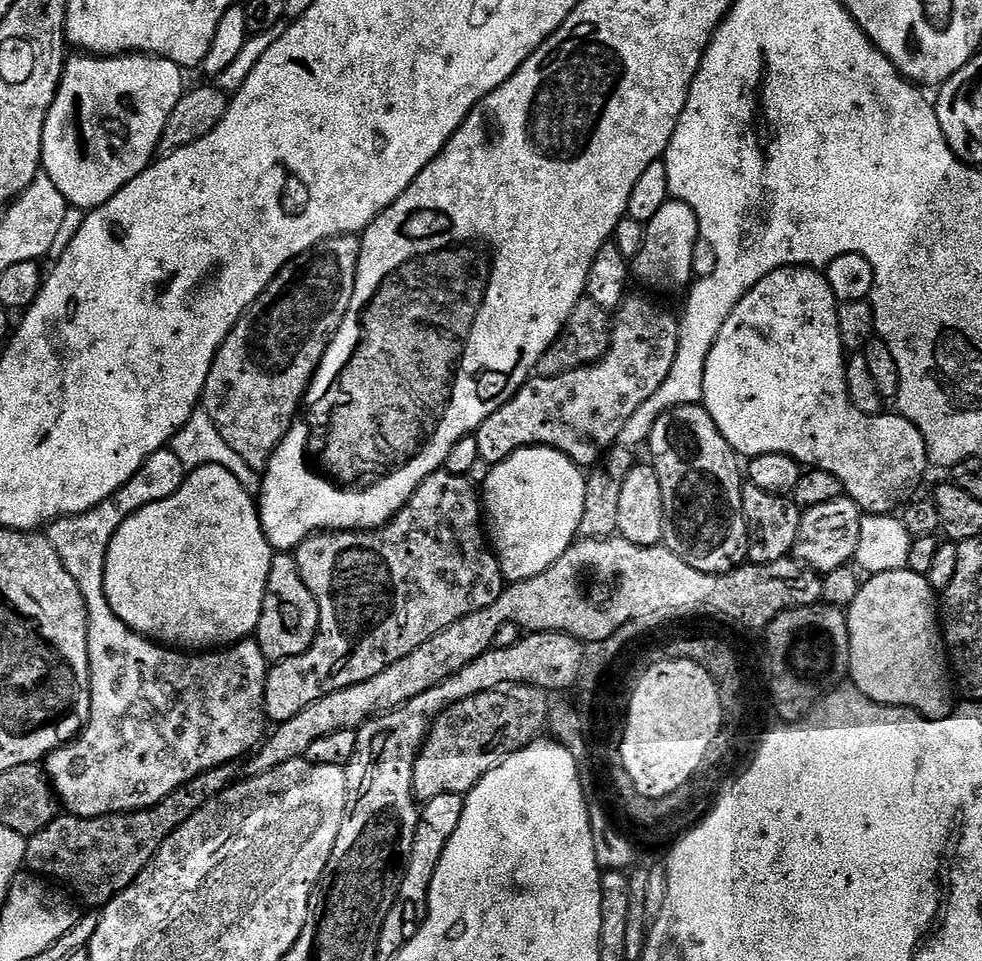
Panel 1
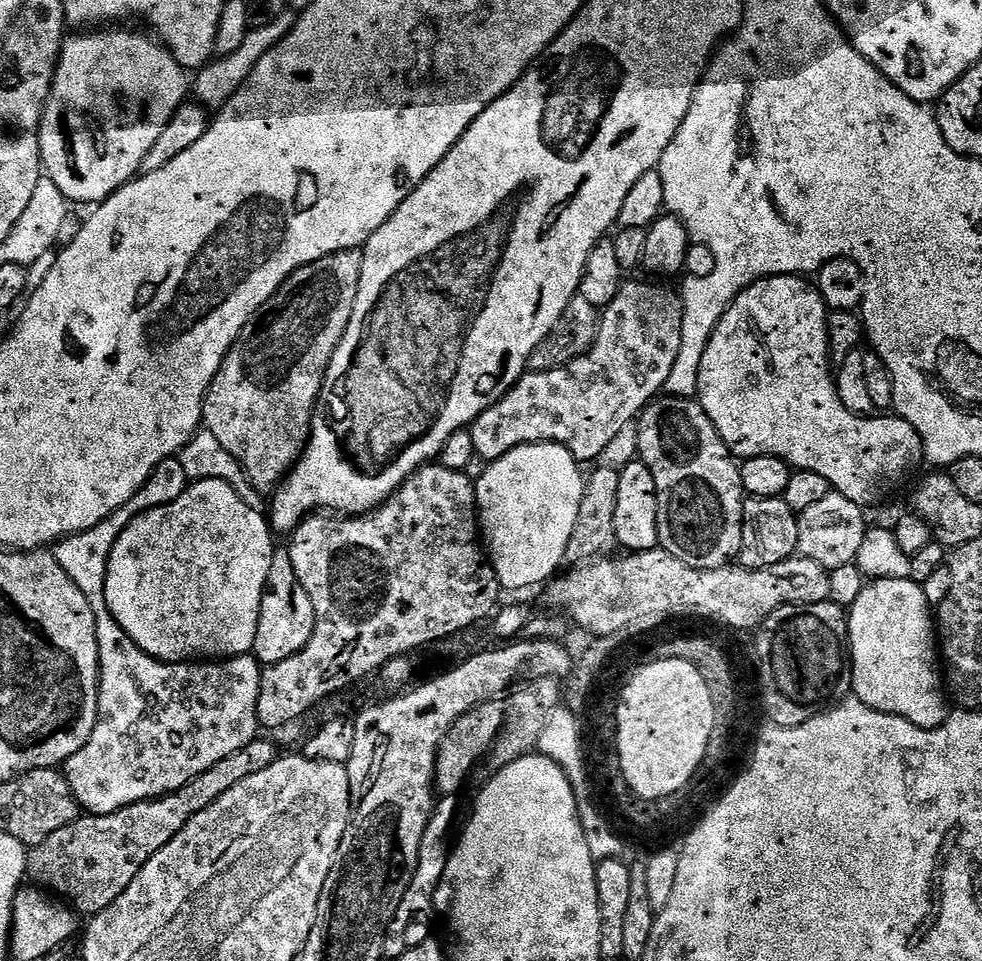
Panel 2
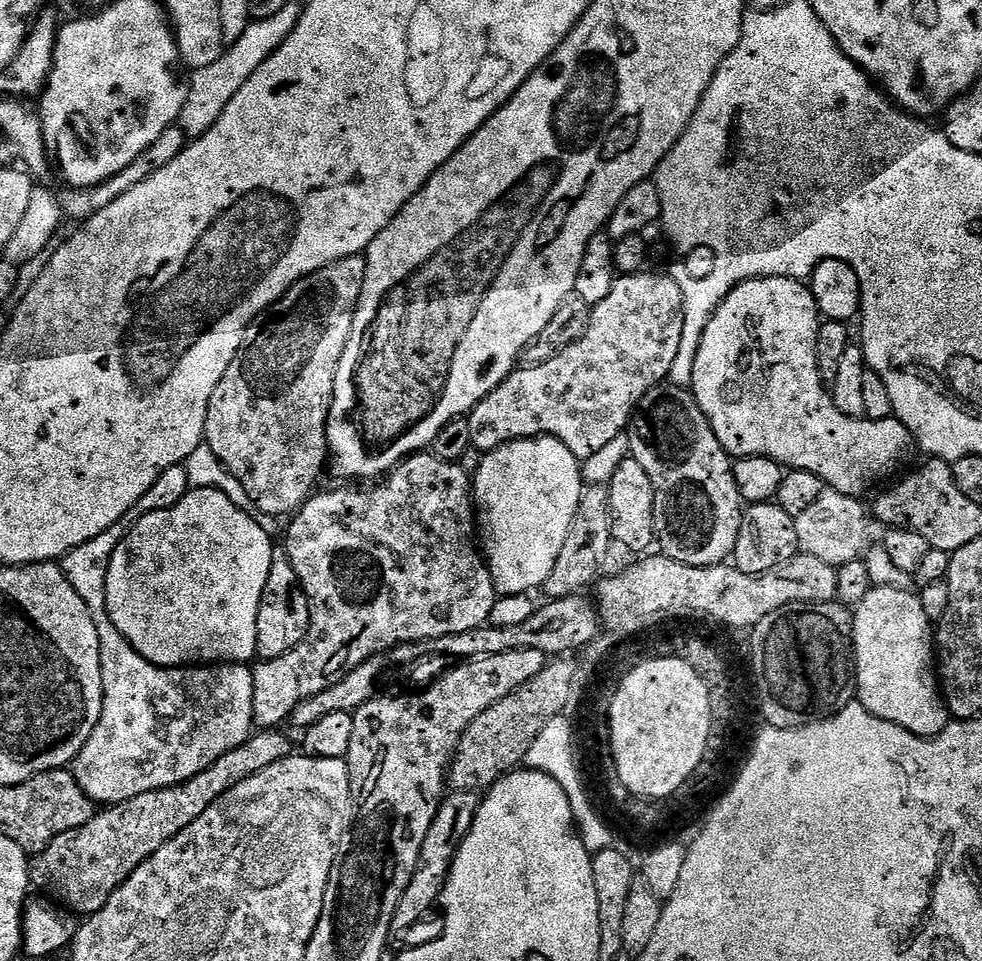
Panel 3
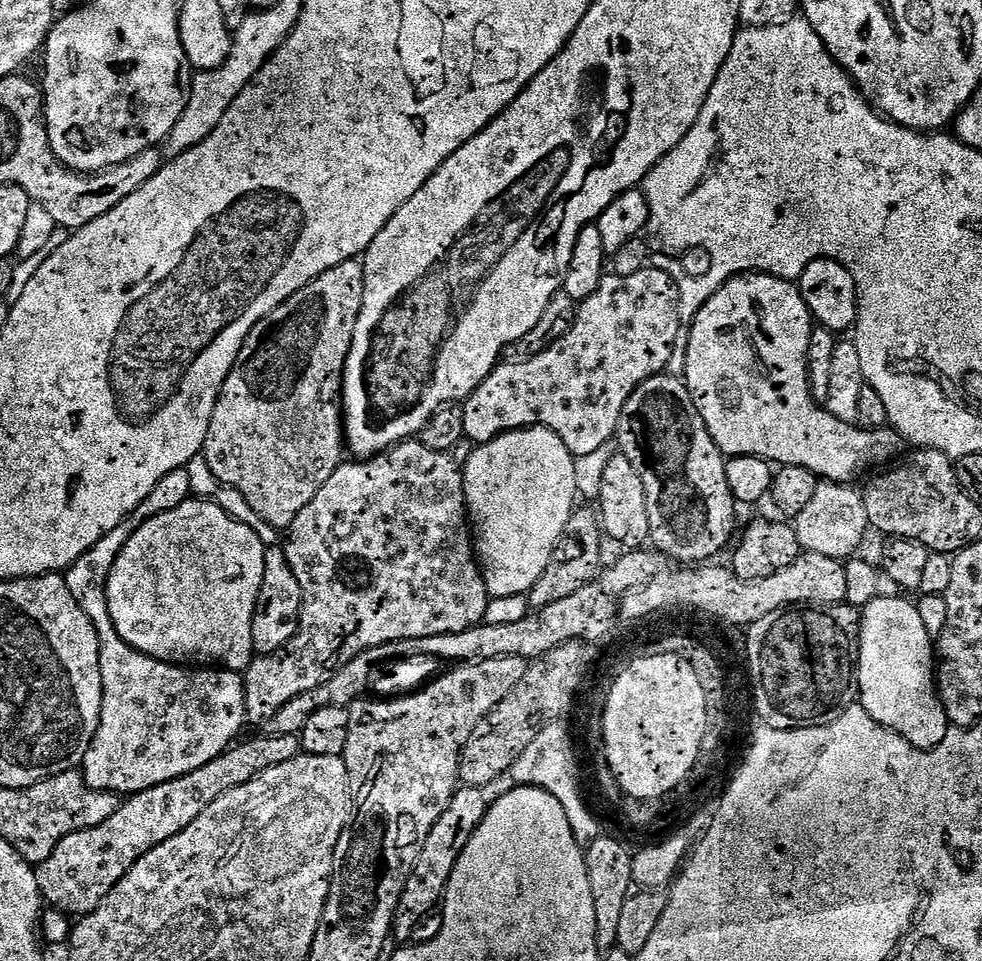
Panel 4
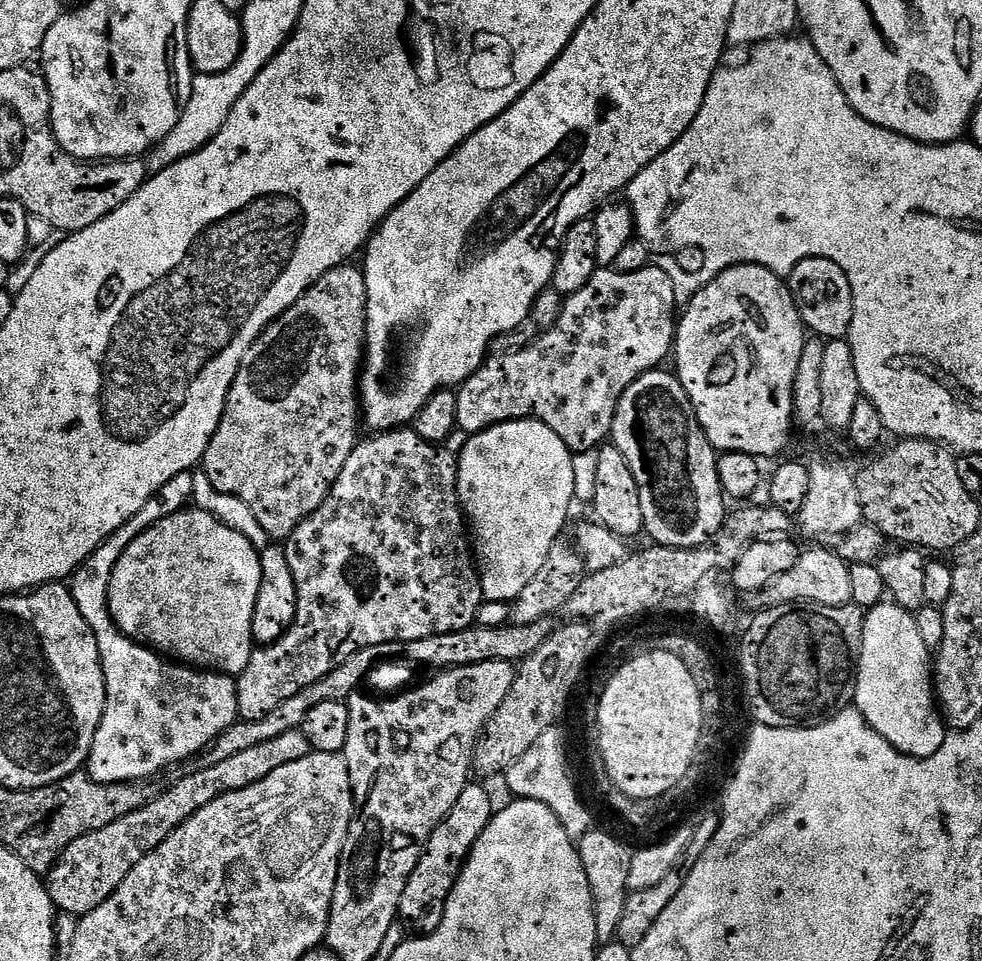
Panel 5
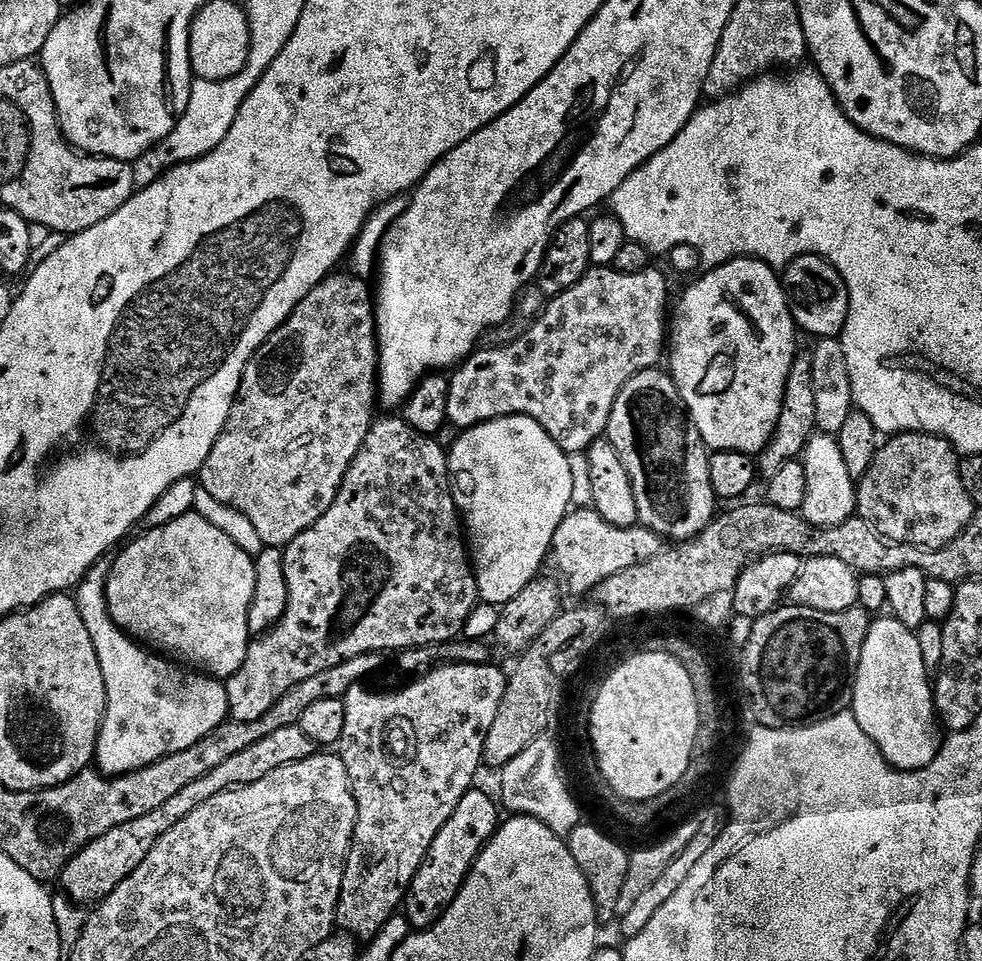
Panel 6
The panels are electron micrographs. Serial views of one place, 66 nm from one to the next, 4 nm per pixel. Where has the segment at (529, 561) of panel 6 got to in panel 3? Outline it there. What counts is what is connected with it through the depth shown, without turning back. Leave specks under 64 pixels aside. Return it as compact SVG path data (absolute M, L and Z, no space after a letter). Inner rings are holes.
M541 436L531 440L514 440L511 444L503 444L500 448L494 449L483 457L484 460L476 468L476 476L474 472L474 511L478 521L478 540L482 545L482 555L488 565L492 581L496 587L497 593L501 597L504 596L520 596L523 592L532 592L543 589L544 583L550 577L550 572L554 568L558 554L562 549L562 542L566 539L567 530L570 529L570 522L573 521L575 510L578 509L580 496L585 490L585 482L582 475L582 464L574 458L574 454L570 454L570 450L566 450L566 446L562 446L562 442L558 442L553 436Z

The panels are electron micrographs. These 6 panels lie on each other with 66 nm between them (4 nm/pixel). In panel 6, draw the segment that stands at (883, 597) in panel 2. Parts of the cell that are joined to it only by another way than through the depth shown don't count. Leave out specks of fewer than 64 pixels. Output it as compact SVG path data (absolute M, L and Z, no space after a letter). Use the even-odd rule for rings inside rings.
M876 618L871 621L868 637L862 646L862 658L860 659L858 670L856 671L856 685L854 686L850 712L851 715L855 716L858 726L862 726L862 730L866 730L866 734L878 746L878 750L884 755L888 764L892 765L894 768L900 769L902 772L917 772L926 766L930 766L930 762L934 762L934 758L940 753L940 746L942 743L942 736L936 733L936 728L938 729L938 713L936 711L936 701L934 699L934 684L930 679L926 666L923 665L922 649L918 644L918 638L916 637L915 631L908 629L906 625L903 625L902 622L895 618L888 618L888 620L878 619L882 618Z

